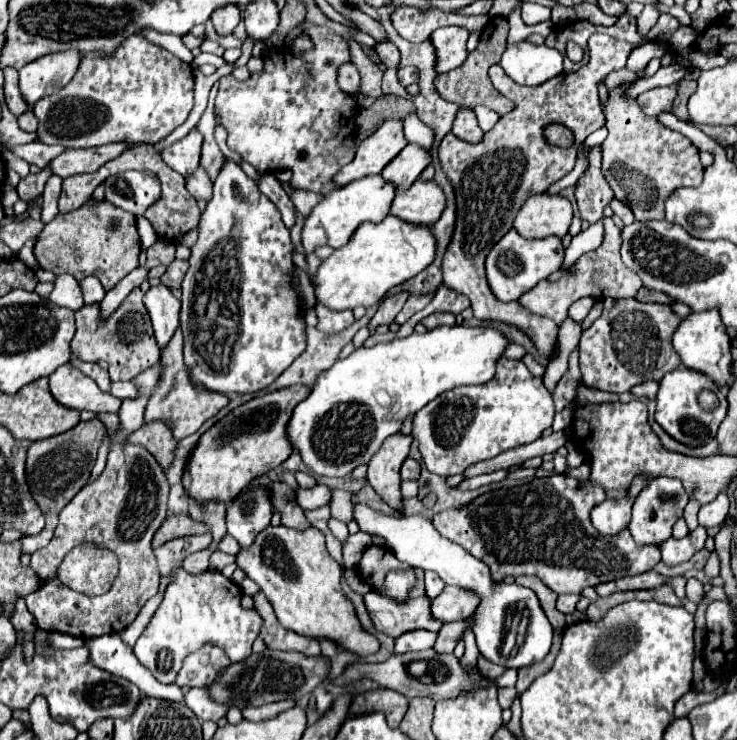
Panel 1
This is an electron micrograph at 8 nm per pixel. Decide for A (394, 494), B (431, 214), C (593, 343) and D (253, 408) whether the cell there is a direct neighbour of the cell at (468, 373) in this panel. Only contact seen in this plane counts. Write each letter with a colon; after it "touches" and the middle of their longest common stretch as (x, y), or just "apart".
A: touches (380, 446)
B: apart
C: apart
D: touches (290, 419)

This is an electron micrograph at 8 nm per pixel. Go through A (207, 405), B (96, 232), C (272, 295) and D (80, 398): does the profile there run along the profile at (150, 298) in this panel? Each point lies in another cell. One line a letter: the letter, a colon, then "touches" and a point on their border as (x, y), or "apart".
A: touches (170, 338)
B: apart
C: touches (178, 313)
D: apart

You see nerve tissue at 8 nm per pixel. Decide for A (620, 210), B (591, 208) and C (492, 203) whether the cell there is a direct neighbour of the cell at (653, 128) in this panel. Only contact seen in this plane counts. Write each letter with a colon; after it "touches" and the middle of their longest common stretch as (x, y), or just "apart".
A: touches (627, 206)
B: touches (603, 175)
C: touches (603, 113)

